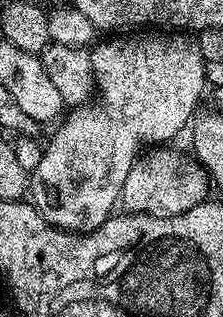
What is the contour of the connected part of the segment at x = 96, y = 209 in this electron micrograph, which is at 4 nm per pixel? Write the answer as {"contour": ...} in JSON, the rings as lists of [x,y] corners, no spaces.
{"contour":[[[130,33],[127,39],[110,39],[114,37],[106,37],[106,40],[95,42],[89,48],[91,59],[92,73],[94,74],[94,85],[96,88],[96,100],[98,103],[91,102],[89,105],[75,106],[70,116],[67,114],[65,118],[57,124],[58,132],[44,143],[44,150],[40,157],[40,165],[36,165],[34,171],[28,175],[28,199],[33,203],[35,209],[44,216],[53,227],[59,227],[61,231],[72,231],[75,233],[85,233],[94,231],[105,219],[111,218],[112,212],[119,206],[122,186],[124,185],[124,177],[128,177],[128,173],[132,169],[132,165],[136,161],[138,146],[141,143],[154,143],[150,145],[166,145],[169,139],[174,139],[178,134],[185,132],[191,126],[192,120],[195,118],[196,112],[199,110],[198,102],[202,99],[202,90],[207,90],[206,81],[206,59],[200,53],[200,45],[197,38],[191,37],[186,33],[154,33],[158,35],[146,35],[150,33]]]}

